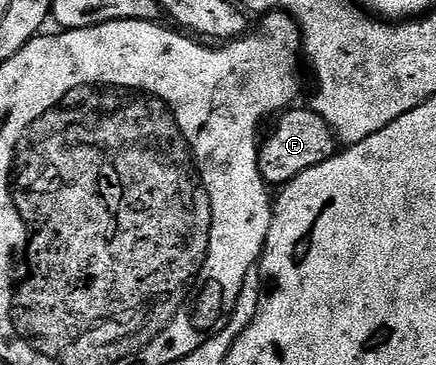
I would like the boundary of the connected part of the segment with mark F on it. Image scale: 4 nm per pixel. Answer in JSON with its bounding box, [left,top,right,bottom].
[258,106,340,185]

